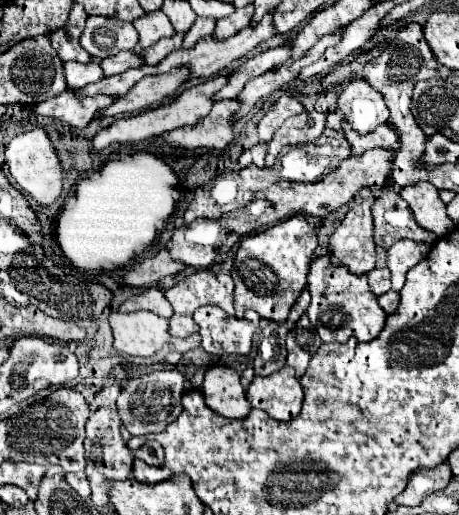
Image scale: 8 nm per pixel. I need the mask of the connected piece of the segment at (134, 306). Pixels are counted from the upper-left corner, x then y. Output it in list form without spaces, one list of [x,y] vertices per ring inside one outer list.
[[[156,287],[144,289],[142,293],[128,297],[120,305],[120,311],[122,313],[132,313],[132,311],[140,311],[140,309],[152,311],[152,313],[164,317],[164,319],[170,319],[172,317],[172,305],[164,299],[164,293],[160,289],[156,289]]]

